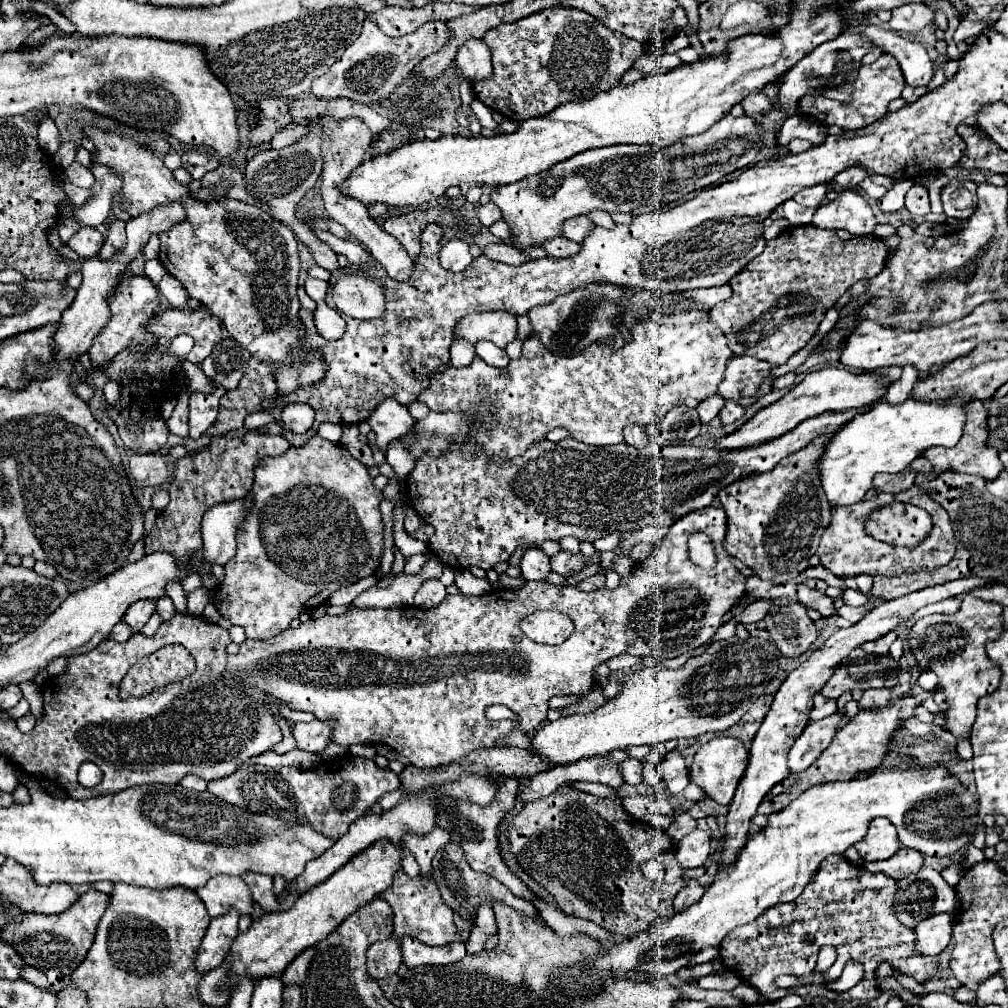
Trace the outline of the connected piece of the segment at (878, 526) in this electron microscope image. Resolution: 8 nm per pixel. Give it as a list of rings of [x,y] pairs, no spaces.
[[[911,503],[877,505],[865,521],[865,531],[889,545],[915,547],[931,531],[931,517]]]

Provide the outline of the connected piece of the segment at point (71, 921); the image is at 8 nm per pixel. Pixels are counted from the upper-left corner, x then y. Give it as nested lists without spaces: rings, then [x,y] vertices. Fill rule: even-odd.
[[[89,889],[85,895],[79,897],[77,903],[71,905],[69,911],[59,915],[39,915],[31,913],[25,917],[23,923],[11,921],[3,929],[3,939],[15,947],[15,951],[23,957],[23,961],[37,969],[59,969],[63,975],[71,975],[89,953],[89,947],[95,939],[97,923],[109,905],[109,895]]]

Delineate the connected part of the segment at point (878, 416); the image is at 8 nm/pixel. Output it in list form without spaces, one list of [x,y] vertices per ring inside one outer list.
[[[907,399],[899,405],[879,401],[869,411],[859,413],[831,437],[819,461],[827,499],[833,505],[855,505],[873,487],[877,473],[901,473],[933,445],[955,447],[965,427],[965,407],[965,401],[923,403],[919,399]]]

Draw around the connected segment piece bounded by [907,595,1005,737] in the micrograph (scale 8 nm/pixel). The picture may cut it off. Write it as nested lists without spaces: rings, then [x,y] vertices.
[[[967,595],[955,615],[929,615],[919,619],[907,635],[911,651],[921,669],[931,669],[939,677],[939,691],[951,705],[945,713],[947,729],[955,737],[969,737],[977,713],[977,699],[989,691],[995,691],[997,683],[1001,681],[1001,671],[997,671],[995,663],[987,657],[985,651],[985,643],[999,639],[1001,631],[1005,629],[1001,613],[1003,607],[999,603],[981,601],[973,595]]]

